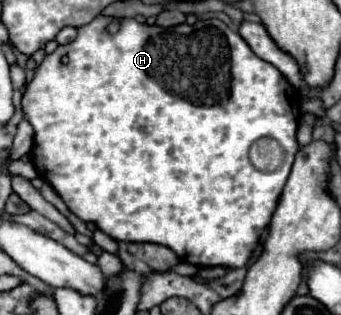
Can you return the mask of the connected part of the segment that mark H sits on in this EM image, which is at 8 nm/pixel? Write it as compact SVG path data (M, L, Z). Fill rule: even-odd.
M97 16L89 24L79 28L79 34L73 42L59 46L55 52L47 54L43 62L37 66L35 76L29 84L25 84L23 92L23 118L33 126L35 138L33 148L29 152L29 158L33 154L33 166L41 178L45 178L57 194L61 194L67 208L77 214L83 222L97 224L99 230L109 234L113 240L125 240L125 242L153 242L171 248L183 262L195 264L195 266L229 266L239 268L245 266L251 252L259 244L259 238L265 230L265 226L271 222L271 216L277 208L277 200L281 196L281 190L287 182L293 158L299 150L295 132L297 122L301 116L299 110L299 96L297 90L285 80L285 76L269 62L261 60L253 54L249 44L231 28L227 28L217 18L197 20L193 26L179 24L173 28L161 28L161 26L149 26L139 24L133 18L125 18L121 28L111 34L107 30L111 18ZM259 138L275 138L283 150L285 150L285 162L275 172L261 172L249 162L249 148Z

